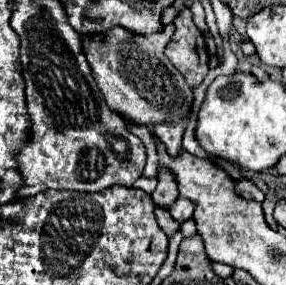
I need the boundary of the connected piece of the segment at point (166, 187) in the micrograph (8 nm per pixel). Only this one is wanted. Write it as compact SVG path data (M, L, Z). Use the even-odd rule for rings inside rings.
M157 173L157 179L159 179L159 185L151 193L151 197L157 205L169 207L177 199L177 185L173 181L173 175L171 173Z

